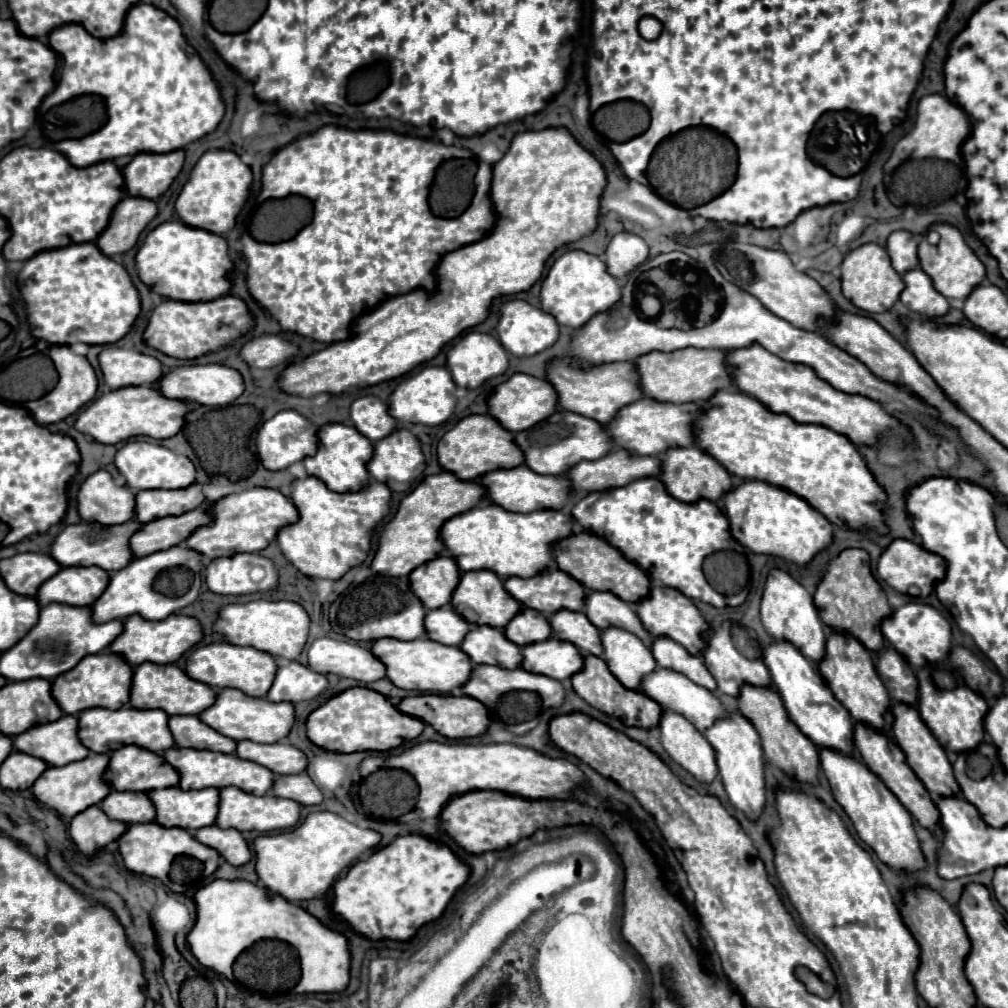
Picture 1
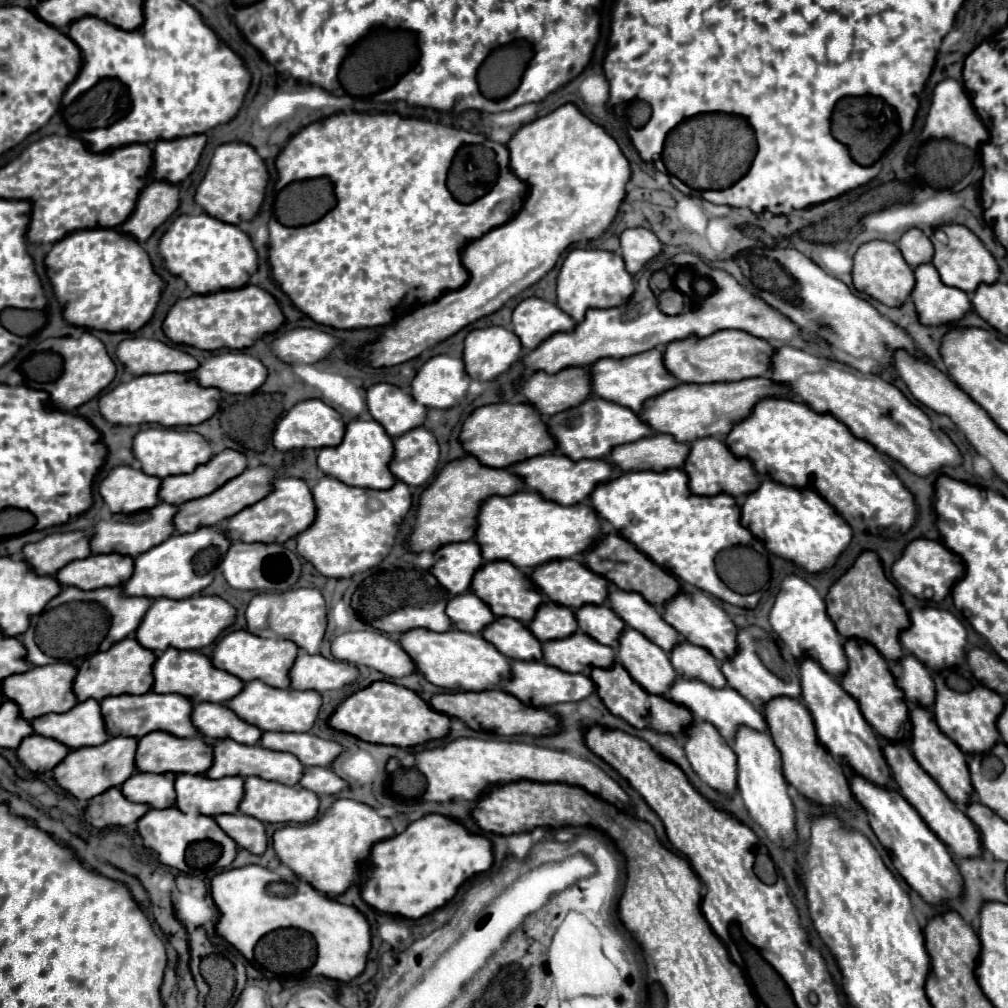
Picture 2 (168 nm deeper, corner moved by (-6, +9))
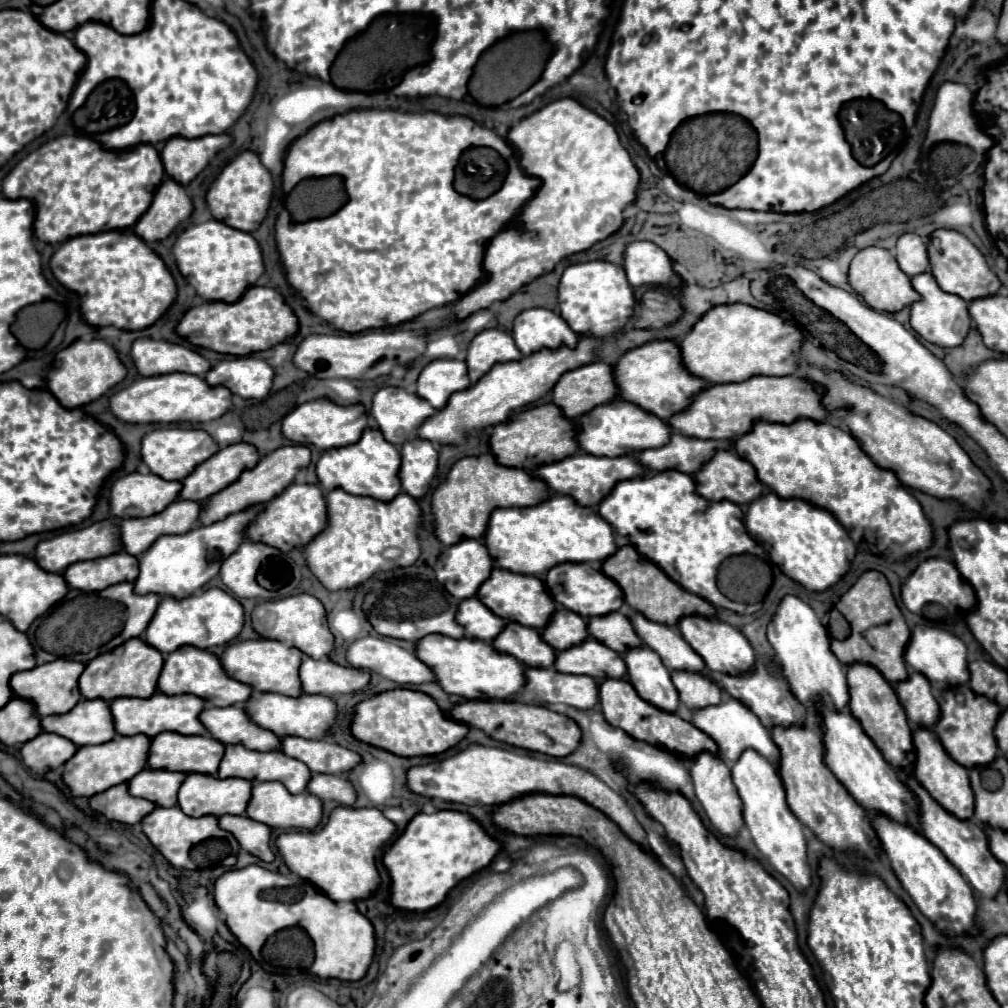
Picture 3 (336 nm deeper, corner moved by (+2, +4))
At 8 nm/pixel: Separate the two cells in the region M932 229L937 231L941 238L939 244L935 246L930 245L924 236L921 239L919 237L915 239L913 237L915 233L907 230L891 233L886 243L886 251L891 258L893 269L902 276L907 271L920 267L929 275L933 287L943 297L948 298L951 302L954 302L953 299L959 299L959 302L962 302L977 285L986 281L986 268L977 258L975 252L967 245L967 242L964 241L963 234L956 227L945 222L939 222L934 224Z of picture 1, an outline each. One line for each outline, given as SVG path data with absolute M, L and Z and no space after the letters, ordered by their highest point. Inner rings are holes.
M939 222L932 226L932 229L940 235L939 244L933 246L927 241L924 236L918 242L918 260L920 268L925 271L933 282L933 287L943 297L954 302L953 299L959 299L959 302L971 294L971 291L986 281L986 268L980 259L977 258L975 252L971 250L967 242L964 241L963 234L960 233L953 225Z
M898 230L891 233L886 243L886 251L891 258L893 269L904 275L907 271L918 268L918 242L919 237L915 239L915 233Z

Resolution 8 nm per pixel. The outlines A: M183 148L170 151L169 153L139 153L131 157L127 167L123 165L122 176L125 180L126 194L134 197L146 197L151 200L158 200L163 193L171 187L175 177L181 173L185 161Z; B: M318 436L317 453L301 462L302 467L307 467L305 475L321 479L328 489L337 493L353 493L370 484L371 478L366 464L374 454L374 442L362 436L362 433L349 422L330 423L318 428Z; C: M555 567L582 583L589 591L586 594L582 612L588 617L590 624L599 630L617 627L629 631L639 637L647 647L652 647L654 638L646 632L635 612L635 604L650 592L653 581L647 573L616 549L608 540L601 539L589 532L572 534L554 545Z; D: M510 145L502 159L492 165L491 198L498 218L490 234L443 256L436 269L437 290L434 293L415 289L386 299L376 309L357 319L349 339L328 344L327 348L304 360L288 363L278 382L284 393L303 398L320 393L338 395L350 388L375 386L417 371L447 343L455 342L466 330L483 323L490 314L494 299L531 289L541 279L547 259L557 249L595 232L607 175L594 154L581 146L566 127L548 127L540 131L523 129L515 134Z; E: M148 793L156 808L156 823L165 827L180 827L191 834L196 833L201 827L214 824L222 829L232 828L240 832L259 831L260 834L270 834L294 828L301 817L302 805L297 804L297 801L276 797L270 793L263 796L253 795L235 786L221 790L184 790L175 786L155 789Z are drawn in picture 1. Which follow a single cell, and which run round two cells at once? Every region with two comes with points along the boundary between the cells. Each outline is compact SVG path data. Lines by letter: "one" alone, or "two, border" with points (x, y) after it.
A: one
B: one
C: two, border (589, 591), (601, 590), (612, 592), (634, 605)
D: one
E: two, border (220, 790), (217, 800), (216, 823)

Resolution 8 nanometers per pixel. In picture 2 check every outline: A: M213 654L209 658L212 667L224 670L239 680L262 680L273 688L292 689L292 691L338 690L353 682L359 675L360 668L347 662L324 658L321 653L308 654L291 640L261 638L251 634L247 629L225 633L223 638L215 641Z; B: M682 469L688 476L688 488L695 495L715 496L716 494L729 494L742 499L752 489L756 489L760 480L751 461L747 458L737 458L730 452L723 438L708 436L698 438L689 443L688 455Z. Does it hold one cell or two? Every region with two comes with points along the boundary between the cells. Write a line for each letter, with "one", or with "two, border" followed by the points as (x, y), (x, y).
A: two, border (298, 649), (294, 660), (287, 670), (289, 687)
B: one

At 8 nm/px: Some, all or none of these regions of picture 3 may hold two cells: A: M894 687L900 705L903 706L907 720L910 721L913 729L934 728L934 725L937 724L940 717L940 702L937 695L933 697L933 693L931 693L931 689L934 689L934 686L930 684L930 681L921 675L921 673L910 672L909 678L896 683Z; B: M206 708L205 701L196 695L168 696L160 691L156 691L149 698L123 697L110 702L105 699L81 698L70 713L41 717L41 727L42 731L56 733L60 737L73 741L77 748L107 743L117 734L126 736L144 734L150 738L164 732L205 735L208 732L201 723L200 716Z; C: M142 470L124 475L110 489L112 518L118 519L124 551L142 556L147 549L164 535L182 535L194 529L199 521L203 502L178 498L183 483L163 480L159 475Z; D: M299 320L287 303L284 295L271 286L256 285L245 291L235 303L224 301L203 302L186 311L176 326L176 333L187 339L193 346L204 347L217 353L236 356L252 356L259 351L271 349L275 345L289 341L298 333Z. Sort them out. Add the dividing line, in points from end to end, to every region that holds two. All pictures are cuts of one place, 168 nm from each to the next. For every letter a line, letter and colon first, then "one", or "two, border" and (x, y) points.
A: one
B: two, border (110, 702), (114, 728), (118, 733)
C: two, border (178, 499), (155, 514), (118, 520)
D: one

